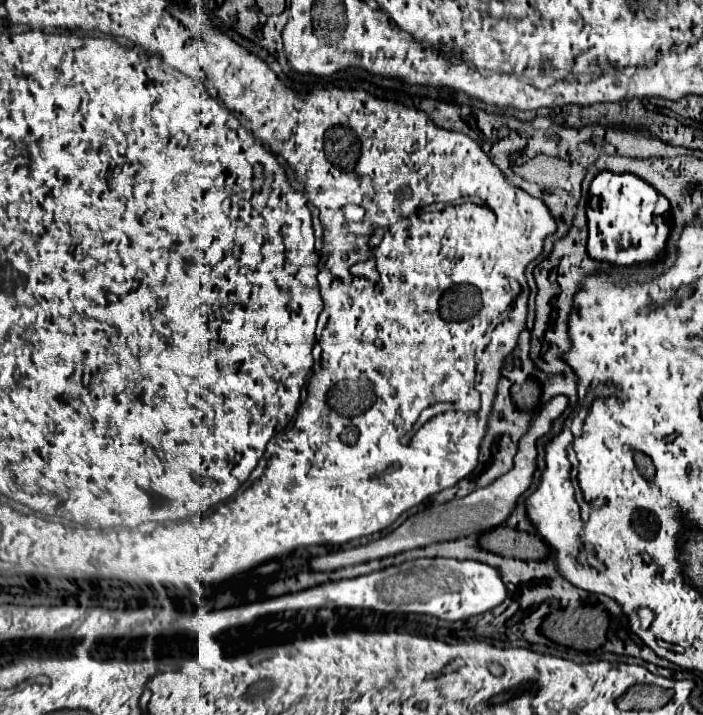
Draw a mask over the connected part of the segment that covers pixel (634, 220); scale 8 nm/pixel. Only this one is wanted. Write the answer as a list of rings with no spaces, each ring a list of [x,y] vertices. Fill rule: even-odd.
[[[600,171],[588,191],[588,253],[616,265],[652,263],[664,255],[670,231],[670,205],[664,195],[632,173]]]

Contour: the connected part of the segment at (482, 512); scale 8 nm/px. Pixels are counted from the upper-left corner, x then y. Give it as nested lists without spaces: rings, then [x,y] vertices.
[[[564,395],[552,397],[548,403],[544,403],[540,407],[540,411],[534,415],[532,419],[532,427],[520,437],[518,443],[518,453],[514,459],[514,467],[500,475],[494,483],[490,483],[484,489],[476,489],[474,493],[470,493],[468,497],[450,501],[446,505],[438,505],[438,507],[428,507],[426,511],[418,511],[416,515],[408,517],[398,529],[394,529],[392,533],[370,541],[366,545],[358,545],[358,547],[350,547],[350,549],[338,549],[338,551],[330,551],[326,555],[318,555],[312,557],[306,565],[312,571],[332,571],[332,569],[340,569],[340,567],[350,567],[350,565],[358,565],[358,563],[366,563],[372,559],[382,559],[382,557],[390,557],[390,555],[398,555],[402,551],[410,551],[416,547],[426,547],[430,543],[438,543],[438,541],[454,541],[454,539],[462,539],[462,537],[470,537],[470,535],[480,535],[488,529],[498,527],[514,509],[518,497],[530,487],[532,483],[532,473],[534,473],[534,459],[536,459],[536,441],[538,437],[546,435],[552,427],[552,421],[566,409],[568,399]]]

